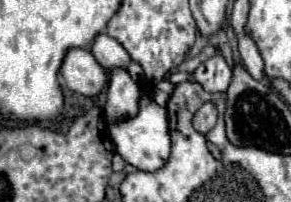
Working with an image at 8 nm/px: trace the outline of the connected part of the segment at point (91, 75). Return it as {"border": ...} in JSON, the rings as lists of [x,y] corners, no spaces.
{"border":[[[79,47],[69,49],[59,73],[61,73],[63,83],[71,91],[87,95],[87,97],[97,95],[107,83],[107,73],[95,61],[89,49],[79,49]]]}

